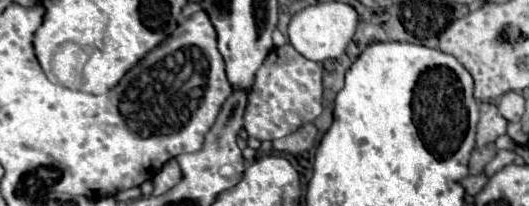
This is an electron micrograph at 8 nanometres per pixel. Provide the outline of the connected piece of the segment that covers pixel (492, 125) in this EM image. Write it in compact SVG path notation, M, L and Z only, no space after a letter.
M482 103L480 105L480 123L478 123L478 135L476 135L476 145L484 147L486 143L496 141L500 135L506 133L508 121L498 113L494 103Z

